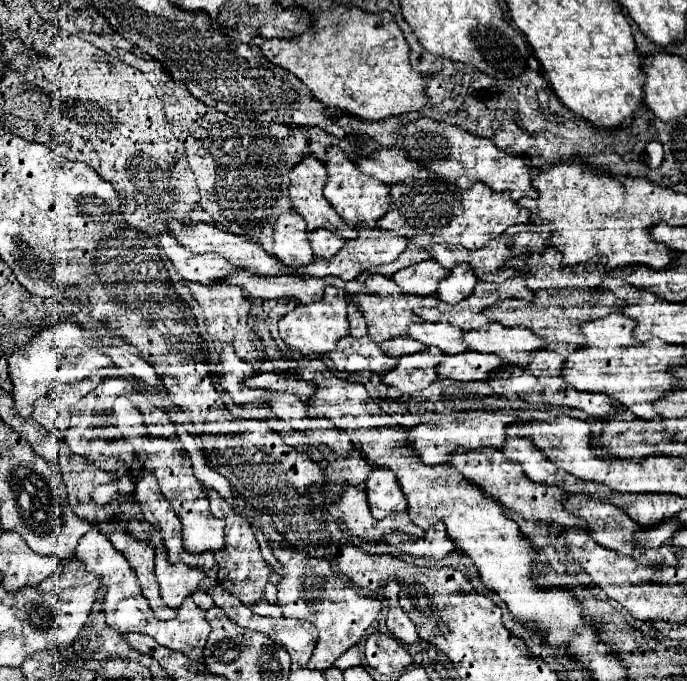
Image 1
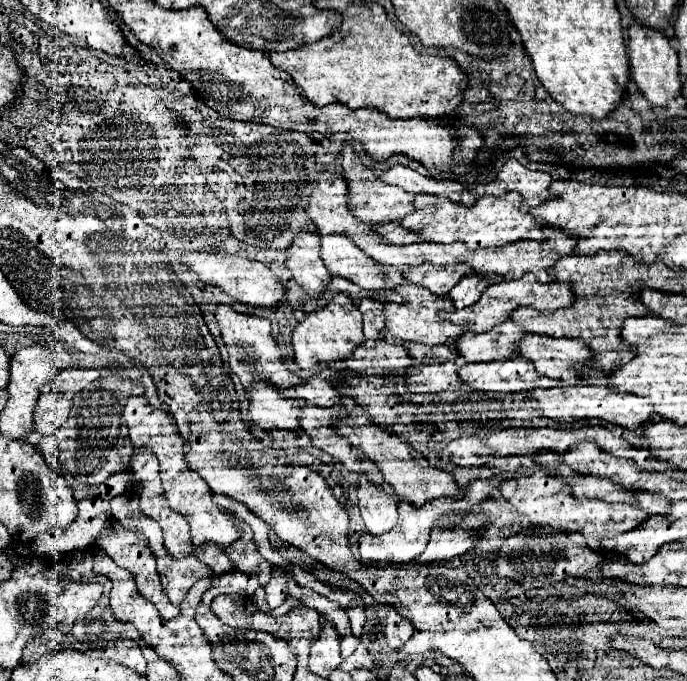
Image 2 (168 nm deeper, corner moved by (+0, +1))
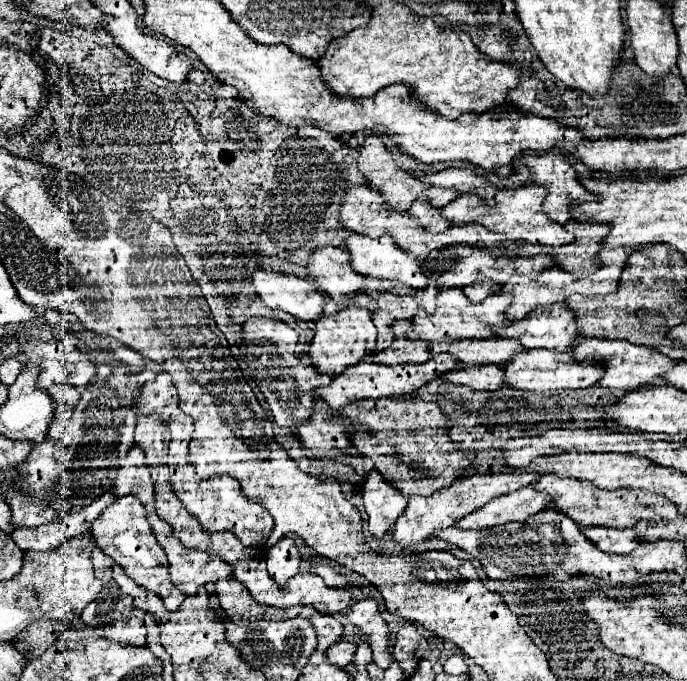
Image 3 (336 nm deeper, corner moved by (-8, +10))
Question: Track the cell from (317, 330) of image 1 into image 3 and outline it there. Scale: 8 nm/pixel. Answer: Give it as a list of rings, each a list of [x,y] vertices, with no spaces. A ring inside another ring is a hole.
[[[346,308],[316,320],[316,334],[310,344],[310,360],[320,374],[338,376],[340,372],[344,372],[344,368],[362,362],[368,354],[374,352],[376,352],[376,326],[372,324],[370,312],[366,308]]]

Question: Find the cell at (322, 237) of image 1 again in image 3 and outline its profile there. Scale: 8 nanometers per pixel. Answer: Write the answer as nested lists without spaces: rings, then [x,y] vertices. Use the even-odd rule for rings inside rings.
[[[350,234],[348,236],[348,252],[352,256],[352,268],[358,272],[358,274],[364,274],[364,276],[372,276],[372,278],[388,278],[388,280],[400,280],[402,284],[408,284],[410,288],[426,288],[428,282],[426,282],[426,276],[420,268],[420,260],[410,254],[410,252],[404,252],[396,240],[392,236],[380,236],[376,240],[364,236],[364,234]]]

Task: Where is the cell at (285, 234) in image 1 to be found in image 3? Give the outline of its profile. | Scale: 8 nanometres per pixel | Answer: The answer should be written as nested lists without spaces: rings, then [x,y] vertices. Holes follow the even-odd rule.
[[[334,246],[314,250],[308,272],[322,286],[326,296],[330,296],[340,308],[356,306],[368,308],[370,312],[376,310],[376,302],[364,292],[366,276],[360,276],[352,270],[352,266],[348,264],[348,252]]]

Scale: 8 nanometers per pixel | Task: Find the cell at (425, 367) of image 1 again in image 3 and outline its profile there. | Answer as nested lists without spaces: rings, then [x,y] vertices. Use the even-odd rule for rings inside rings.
[[[472,366],[472,368],[464,368],[464,370],[456,370],[456,372],[446,372],[442,378],[448,382],[454,382],[454,384],[470,386],[472,390],[496,392],[496,390],[508,386],[508,382],[504,380],[502,366]]]

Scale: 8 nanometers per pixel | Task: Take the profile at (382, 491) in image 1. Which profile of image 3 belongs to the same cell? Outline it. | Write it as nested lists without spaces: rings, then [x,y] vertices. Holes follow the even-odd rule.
[[[389,484],[387,486],[388,489],[379,490],[363,487],[362,497],[368,512],[368,530],[374,538],[382,538],[406,508],[404,496],[400,496]]]

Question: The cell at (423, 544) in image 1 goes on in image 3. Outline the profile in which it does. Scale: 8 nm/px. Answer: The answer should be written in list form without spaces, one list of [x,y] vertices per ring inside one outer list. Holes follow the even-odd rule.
[[[526,486],[516,492],[496,496],[486,506],[482,506],[482,508],[474,510],[472,514],[464,516],[462,520],[458,520],[456,526],[464,528],[464,530],[480,530],[480,528],[506,524],[512,520],[524,522],[532,514],[536,514],[544,508],[550,508],[550,506],[552,506],[552,498],[548,494]]]

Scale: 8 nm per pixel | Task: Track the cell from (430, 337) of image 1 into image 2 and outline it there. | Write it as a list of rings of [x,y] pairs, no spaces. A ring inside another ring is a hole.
[[[510,319],[498,325],[496,329],[490,329],[488,333],[472,333],[464,331],[454,341],[454,351],[462,355],[468,363],[476,361],[496,361],[504,357],[512,357],[516,353],[516,341],[526,331],[514,325]]]

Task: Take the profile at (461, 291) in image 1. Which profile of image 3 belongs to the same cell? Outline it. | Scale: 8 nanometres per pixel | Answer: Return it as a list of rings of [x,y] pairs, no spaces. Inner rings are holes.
[[[492,282],[492,286],[490,286],[490,284],[484,284],[484,286],[474,284],[474,286],[466,286],[466,288],[464,288],[466,298],[468,298],[470,302],[474,302],[474,304],[482,302],[486,296],[496,294],[496,292],[500,292],[500,286],[498,286],[498,284],[494,284],[494,282]]]

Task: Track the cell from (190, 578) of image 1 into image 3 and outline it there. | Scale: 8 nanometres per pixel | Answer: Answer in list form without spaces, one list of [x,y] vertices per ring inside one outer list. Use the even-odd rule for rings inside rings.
[[[150,513],[148,521],[153,528],[158,543],[164,549],[168,558],[168,568],[170,568],[170,580],[172,584],[184,592],[184,594],[196,594],[198,592],[198,586],[204,586],[208,582],[218,582],[218,580],[224,580],[226,576],[232,574],[232,568],[230,564],[226,564],[222,558],[218,558],[216,555],[206,554],[206,552],[200,552],[200,550],[184,548],[184,546],[174,538],[172,527],[161,520],[156,513]]]

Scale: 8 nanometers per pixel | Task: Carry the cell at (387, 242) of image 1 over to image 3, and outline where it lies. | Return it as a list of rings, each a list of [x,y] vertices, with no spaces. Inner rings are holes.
[[[426,198],[418,200],[416,204],[412,204],[412,208],[408,210],[408,213],[412,216],[416,216],[420,220],[420,224],[430,230],[430,232],[444,232],[452,226],[452,222],[446,222],[442,216],[440,216],[440,208],[434,208],[428,204]]]

